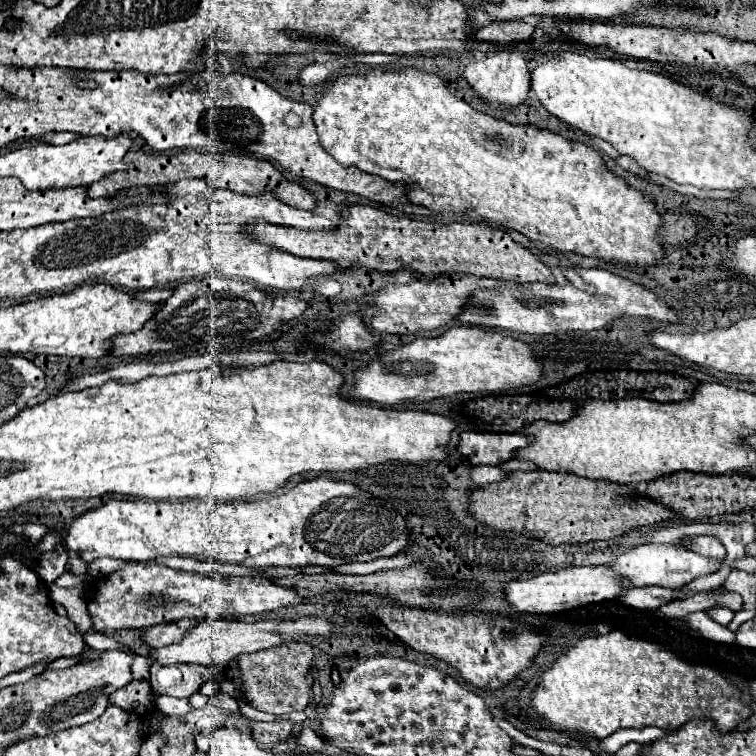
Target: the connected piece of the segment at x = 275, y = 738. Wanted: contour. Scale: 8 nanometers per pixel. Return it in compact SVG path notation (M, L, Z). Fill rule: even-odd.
M281 720L281 722L271 722L271 724L265 724L265 722L251 722L253 726L253 740L263 748L271 748L279 742L287 742L291 738L291 730L293 730L293 724L287 722L287 720Z

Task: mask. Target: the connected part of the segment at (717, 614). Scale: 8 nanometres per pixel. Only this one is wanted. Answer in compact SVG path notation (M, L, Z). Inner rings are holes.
M709 608L707 610L707 616L711 618L711 620L715 620L715 622L719 622L721 626L727 626L731 620L733 620L733 616L735 616L735 612L733 610L729 610L729 608Z

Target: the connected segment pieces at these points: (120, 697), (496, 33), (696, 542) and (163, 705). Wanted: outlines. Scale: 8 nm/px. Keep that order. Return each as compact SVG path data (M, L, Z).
M129 682L129 686L125 686L125 690L117 690L115 694L109 696L109 704L115 704L119 708L123 708L125 712L137 712L143 714L147 710L151 710L151 696L153 690L149 686L149 682Z
M523 20L517 22L493 22L487 24L483 28L477 30L477 40L481 42L493 42L493 38L497 44L515 44L521 40L531 40L533 36L533 26L525 24Z
M695 536L695 538L691 538L689 548L701 556L709 556L709 558L717 558L717 560L725 558L725 546L715 536Z
M155 696L153 698L153 704L155 708L165 714L165 716L181 716L181 714L187 714L191 712L193 708L189 706L189 700L187 698L169 698L169 696Z

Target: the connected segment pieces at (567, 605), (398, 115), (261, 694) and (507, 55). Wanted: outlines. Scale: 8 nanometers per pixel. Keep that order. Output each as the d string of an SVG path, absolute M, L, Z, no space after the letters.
M569 566L559 572L513 580L505 588L505 598L517 612L551 614L551 612L567 612L587 604L619 598L627 588L629 584L625 582L625 578L621 578L621 574L617 574L611 566Z
M405 68L399 72L385 72L385 70L369 70L367 74L361 76L345 76L337 78L333 84L325 86L323 96L319 96L313 112L315 128L321 138L323 148L341 164L341 166L357 166L367 174L381 176L389 182L405 182L409 186L409 200L413 204L425 206L435 214L463 214L463 212L477 212L483 220L495 222L507 232L519 232L531 242L537 242L539 254L545 254L545 246L549 246L557 254L579 254L587 258L599 258L599 260L617 260L625 264L635 264L635 266L657 266L665 258L663 254L663 242L657 238L657 230L661 226L661 216L655 208L655 200L635 188L631 188L625 180L615 176L613 172L607 170L603 158L583 142L573 142L563 138L561 134L555 134L551 130L541 130L535 126L513 126L509 122L497 120L493 116L487 116L483 112L473 110L469 104L453 96L443 80L435 74L423 72L419 68Z
M293 640L267 650L241 654L237 658L237 668L243 676L243 690L249 704L269 714L305 710L311 698L311 688L307 686L307 670L311 668L313 660L315 660L313 648L305 642L293 642Z
M513 48L513 50L501 50L501 52L487 52L485 58L471 60L465 66L465 80L495 110L511 110L515 106L519 106L527 98L527 92L529 92L527 62L523 58L523 52L517 50L517 48Z

